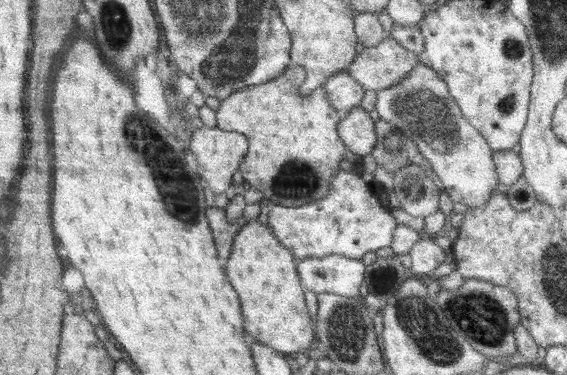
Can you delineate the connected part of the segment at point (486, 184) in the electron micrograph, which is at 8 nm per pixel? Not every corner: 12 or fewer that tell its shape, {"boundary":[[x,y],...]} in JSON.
{"boundary":[[421,64],[378,91],[453,202],[498,184],[492,150]]}

